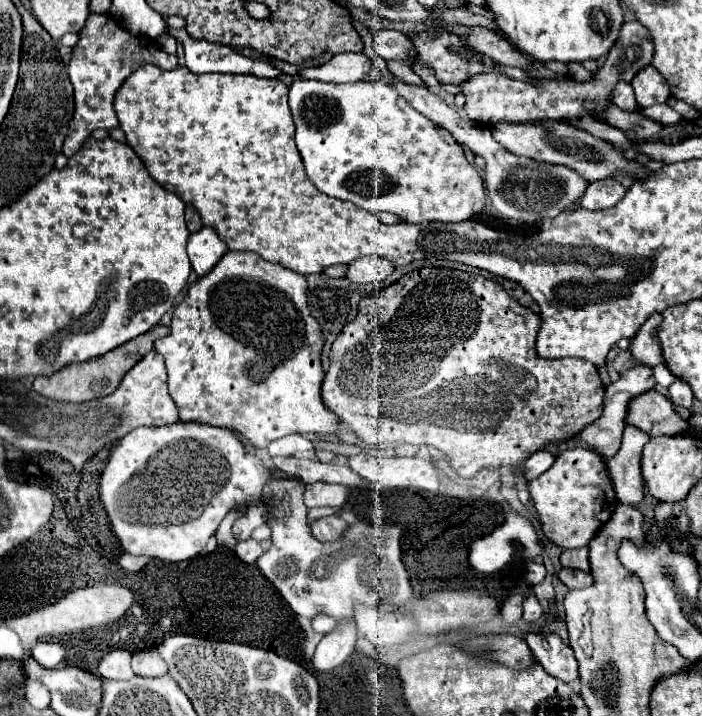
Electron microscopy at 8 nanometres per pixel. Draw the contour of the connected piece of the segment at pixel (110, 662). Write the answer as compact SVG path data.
M126 650L109 652L98 664L98 676L104 680L128 680L128 678L132 678L134 672L130 668L130 658L132 658L132 654Z

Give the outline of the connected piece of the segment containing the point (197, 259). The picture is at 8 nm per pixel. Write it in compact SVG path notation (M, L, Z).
M202 228L188 238L188 256L198 278L206 276L216 262L226 254L226 244L218 238L214 228Z

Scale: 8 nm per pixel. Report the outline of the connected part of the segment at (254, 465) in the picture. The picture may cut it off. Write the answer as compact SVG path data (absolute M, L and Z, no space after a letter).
M176 422L162 428L136 428L112 450L102 474L102 504L112 522L112 530L124 550L134 556L160 558L164 562L184 562L194 558L218 530L222 518L234 504L250 504L260 498L262 486L270 480L270 470L250 452L228 428L214 428L198 422Z

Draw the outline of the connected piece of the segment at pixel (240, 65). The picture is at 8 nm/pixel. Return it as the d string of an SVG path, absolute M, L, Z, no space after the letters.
M168 28L168 32L182 42L186 54L186 68L194 74L222 72L222 74L254 74L258 78L278 78L282 70L268 58L250 58L230 46L196 40L184 28Z

